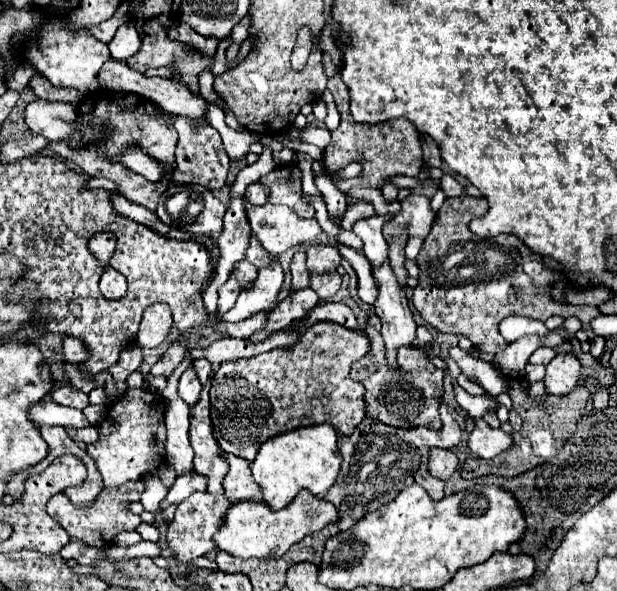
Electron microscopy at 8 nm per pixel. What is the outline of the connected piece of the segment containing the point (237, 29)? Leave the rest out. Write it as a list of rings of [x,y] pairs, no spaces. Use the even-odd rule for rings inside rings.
[[[248,14],[232,30],[232,38],[235,43],[243,43],[249,35],[250,16]]]

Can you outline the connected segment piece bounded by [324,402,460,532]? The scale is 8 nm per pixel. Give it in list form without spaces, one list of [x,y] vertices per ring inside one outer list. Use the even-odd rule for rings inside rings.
[[[444,402],[440,406],[440,416],[444,424],[442,430],[430,430],[430,428],[404,430],[364,418],[352,436],[340,438],[342,468],[338,472],[334,486],[324,496],[338,508],[338,522],[336,522],[338,530],[344,532],[352,528],[364,514],[376,512],[378,508],[394,500],[394,496],[398,496],[398,492],[402,492],[402,488],[408,488],[410,484],[422,486],[432,500],[444,498],[444,482],[426,472],[428,450],[432,446],[458,446],[460,426],[456,424],[454,416],[450,416],[450,410]]]

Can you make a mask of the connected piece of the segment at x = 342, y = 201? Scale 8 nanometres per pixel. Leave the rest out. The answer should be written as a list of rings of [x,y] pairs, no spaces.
[[[320,172],[320,174],[314,176],[314,184],[320,190],[320,194],[326,198],[328,214],[332,218],[338,218],[338,228],[340,228],[340,218],[346,212],[346,198],[344,198],[344,194],[330,182],[330,178],[324,172]]]

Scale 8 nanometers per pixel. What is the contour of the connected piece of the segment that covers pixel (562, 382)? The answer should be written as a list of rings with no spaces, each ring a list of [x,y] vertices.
[[[558,354],[548,366],[544,376],[546,394],[554,396],[566,396],[572,392],[580,378],[580,362],[574,354]]]

